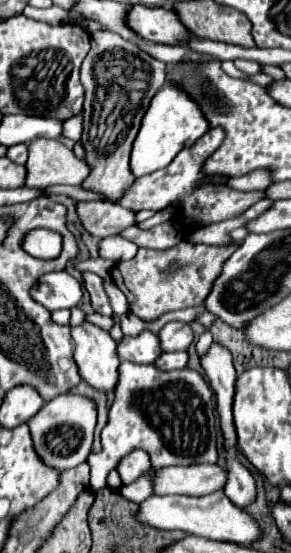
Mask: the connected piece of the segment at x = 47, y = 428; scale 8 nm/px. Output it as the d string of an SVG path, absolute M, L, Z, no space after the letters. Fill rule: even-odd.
M64 393L44 403L44 407L30 417L28 421L34 449L44 459L46 465L66 471L74 465L80 465L90 455L92 435L96 427L96 403L90 397L82 397L76 393Z

